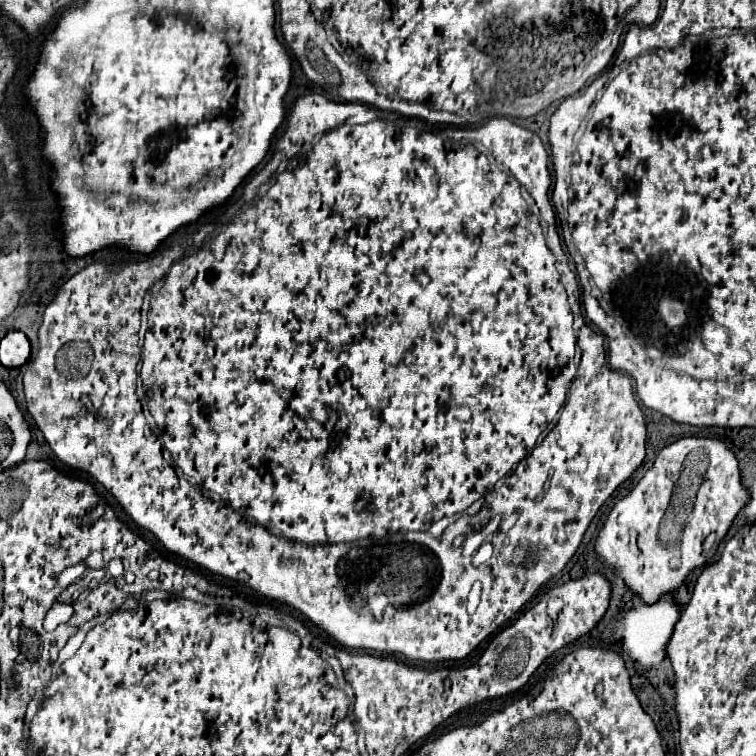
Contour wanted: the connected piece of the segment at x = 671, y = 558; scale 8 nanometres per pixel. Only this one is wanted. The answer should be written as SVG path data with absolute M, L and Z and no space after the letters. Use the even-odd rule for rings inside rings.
M682 437L666 445L628 497L614 505L598 533L596 553L608 565L622 571L624 583L636 591L644 603L656 603L662 593L680 587L694 567L708 563L716 555L718 543L728 533L732 519L744 507L746 499L748 493L740 485L738 461L724 441L710 437Z

